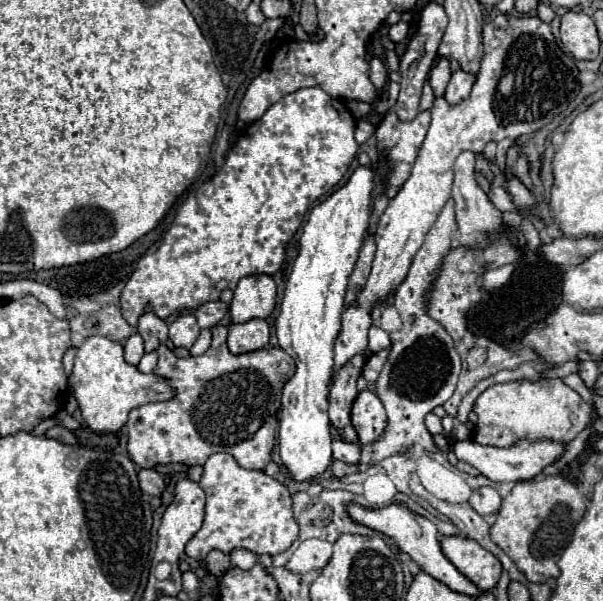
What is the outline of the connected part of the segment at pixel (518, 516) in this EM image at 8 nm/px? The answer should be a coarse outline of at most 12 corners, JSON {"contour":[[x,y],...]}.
{"contour":[[561,476],[517,482],[491,540],[529,582],[559,576],[585,514]]}

